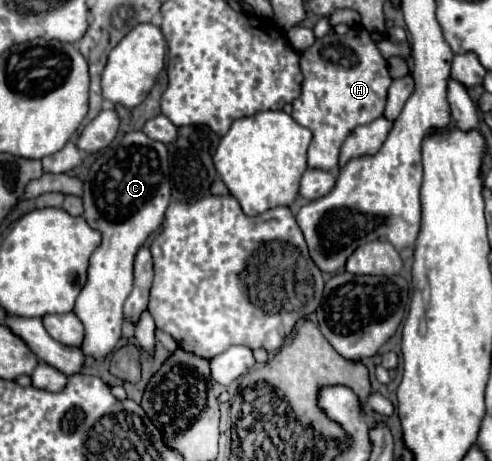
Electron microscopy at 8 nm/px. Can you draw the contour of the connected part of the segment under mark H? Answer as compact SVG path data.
M356 25L344 35L328 33L316 39L316 43L300 55L300 69L304 81L300 97L292 101L292 117L314 135L308 147L308 167L334 171L348 133L362 123L382 117L388 87L392 83L388 67L370 31Z

